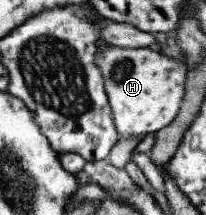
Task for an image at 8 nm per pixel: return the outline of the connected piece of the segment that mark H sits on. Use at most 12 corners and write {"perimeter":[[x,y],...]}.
{"perimeter":[[99,48],[114,130],[172,123],[187,66],[148,48]]}

